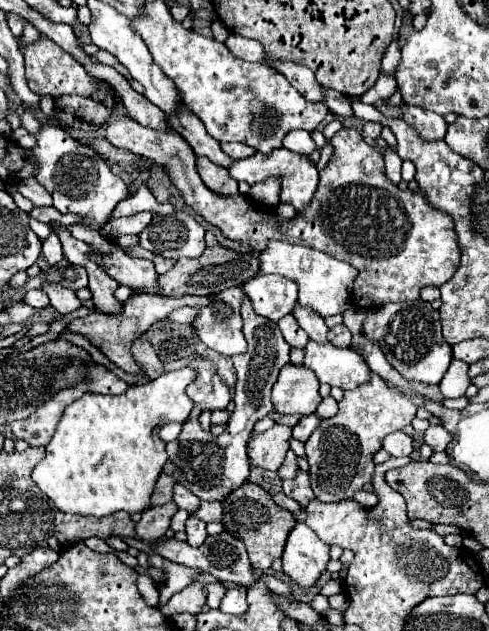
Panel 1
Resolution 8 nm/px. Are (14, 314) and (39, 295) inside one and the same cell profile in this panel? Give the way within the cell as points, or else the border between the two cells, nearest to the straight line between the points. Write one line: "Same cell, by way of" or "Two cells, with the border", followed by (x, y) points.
Two cells, with the border (22, 301), (25, 302), (25, 304), (32, 306), (33, 308), (43, 310)

